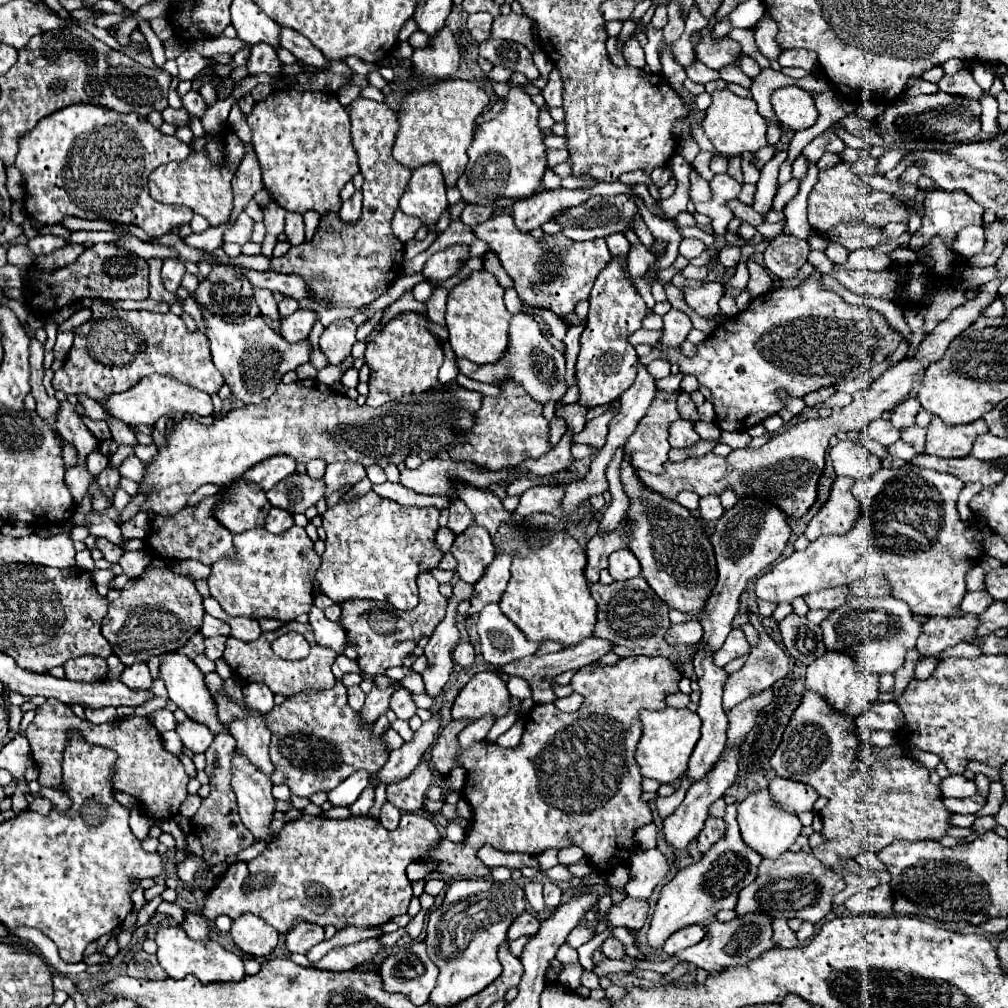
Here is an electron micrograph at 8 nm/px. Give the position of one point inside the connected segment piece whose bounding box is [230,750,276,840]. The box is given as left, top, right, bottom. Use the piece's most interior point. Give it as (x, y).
(252, 788)

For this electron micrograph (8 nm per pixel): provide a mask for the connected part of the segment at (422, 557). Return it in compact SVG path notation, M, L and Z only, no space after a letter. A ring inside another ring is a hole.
M376 492L340 500L322 516L326 530L326 552L316 572L320 590L336 604L352 598L390 602L398 610L418 604L416 576L440 564L444 552L436 546L440 512L436 508L400 506Z

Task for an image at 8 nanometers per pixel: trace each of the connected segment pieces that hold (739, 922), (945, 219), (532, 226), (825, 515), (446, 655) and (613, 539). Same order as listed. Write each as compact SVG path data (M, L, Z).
M752 912L748 916L736 916L730 922L718 922L712 920L708 926L708 932L704 936L704 940L700 940L700 944L678 952L676 956L671 957L667 961L651 962L637 961L636 967L641 970L651 970L660 974L670 973L673 968L681 961L688 961L694 966L704 968L708 974L720 972L722 968L730 968L730 966L740 966L746 964L754 958L758 958L762 952L770 950L776 946L776 942L772 940L772 916L768 916L766 912Z
M936 188L926 194L922 228L912 236L908 248L920 252L934 236L940 236L948 246L952 246L960 228L982 224L982 214L984 208L980 208L980 204L976 204L968 194Z
M558 188L554 192L544 190L538 196L516 200L512 218L520 232L532 232L540 228L544 222L552 220L552 214L556 214L560 208L572 208L582 202L586 202L594 190L564 190Z
M838 476L832 486L830 500L820 508L820 512L810 520L806 528L806 538L814 542L818 536L824 534L844 534L850 532L854 520L860 516L860 504L852 494L850 486L854 484L852 478Z
M466 582L454 584L454 596L448 600L448 614L436 626L434 634L430 636L430 642L424 648L424 656L428 658L428 670L422 672L422 678L424 678L426 694L432 698L436 698L442 692L454 668L452 650L460 642L460 632L456 628L456 606L460 600L470 598L472 590L474 590L472 584Z
M626 522L620 524L616 532L604 534L604 536L598 536L598 534L596 534L596 536L588 542L588 546L586 546L586 558L588 558L588 562L586 562L586 580L588 580L590 584L598 582L600 570L608 568L608 556L610 556L614 550L626 548L628 538L626 538L624 528L626 528Z

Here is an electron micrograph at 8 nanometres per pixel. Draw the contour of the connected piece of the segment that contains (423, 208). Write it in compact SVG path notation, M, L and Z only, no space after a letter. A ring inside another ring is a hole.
M424 164L416 168L400 198L400 210L420 218L426 226L434 226L446 208L446 186L440 166Z

